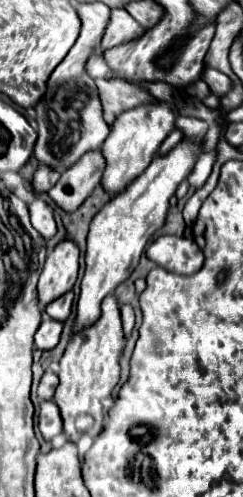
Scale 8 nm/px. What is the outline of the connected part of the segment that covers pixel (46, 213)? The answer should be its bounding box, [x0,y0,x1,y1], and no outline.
[28,197,56,239]

